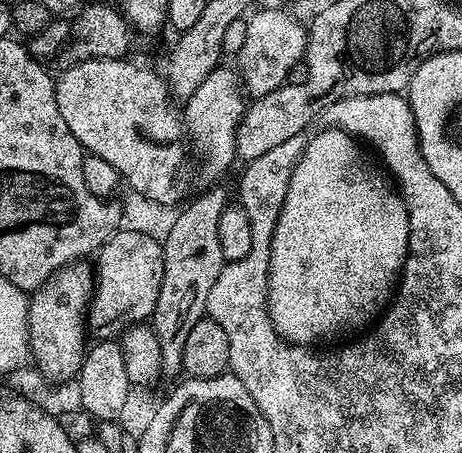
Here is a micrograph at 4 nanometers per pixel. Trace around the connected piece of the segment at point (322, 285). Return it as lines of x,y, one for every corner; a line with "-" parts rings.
322,128
319,134
314,134
302,147
302,155
298,158
296,168
292,172
292,176
288,180
288,196
284,196
284,204
280,208
280,216
276,220
276,232
272,232
272,252
270,253
270,275
268,276
268,292
266,293
266,307
270,313
272,324
277,328
279,336
285,338
286,341
294,343
296,346
313,347
314,342
318,342
321,338
326,338
329,334
346,334
349,330
358,330
361,326
369,327
385,311
386,307
392,301
392,295
395,293
396,287
400,281
402,273
402,266
406,263
406,249
410,247
410,225
408,224
408,212
406,211
406,202
403,200
401,193
396,189
395,183
388,177
387,171
383,169
377,161
369,162
368,159
362,155
364,151
363,143
359,142
357,138
350,134
345,134
343,130
337,128

